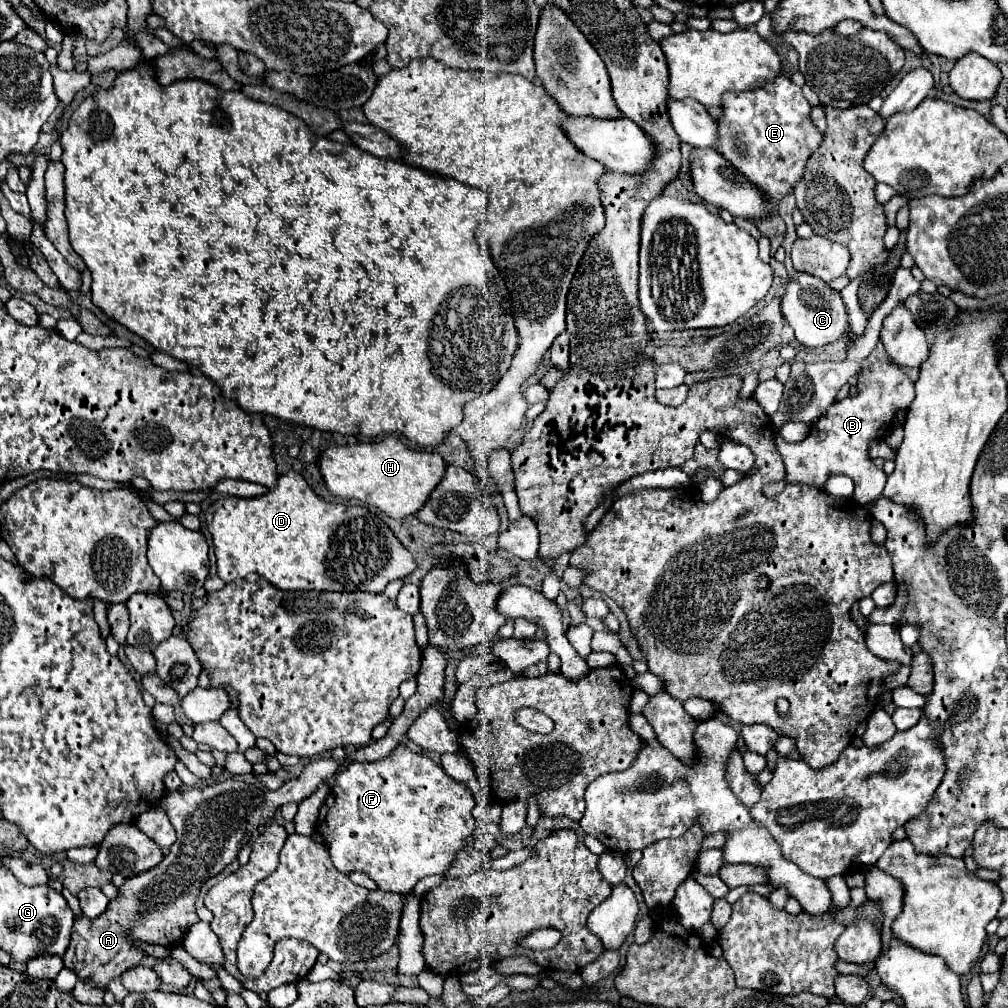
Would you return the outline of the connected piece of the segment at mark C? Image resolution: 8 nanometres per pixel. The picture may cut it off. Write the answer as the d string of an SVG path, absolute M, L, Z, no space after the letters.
M806 273L794 275L794 281L788 285L786 295L782 297L782 313L788 325L794 329L798 343L808 349L824 347L842 339L850 327L848 313L840 293L830 289L822 279L806 275Z

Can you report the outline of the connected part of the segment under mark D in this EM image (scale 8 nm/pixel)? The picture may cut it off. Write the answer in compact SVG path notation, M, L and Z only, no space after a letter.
M288 471L288 473L280 475L278 485L274 489L270 489L266 495L262 495L262 497L254 497L254 499L220 497L206 511L206 525L208 525L208 529L212 533L212 541L214 541L214 547L216 547L214 555L216 555L216 565L218 565L218 577L224 583L238 581L238 579L246 577L248 573L260 573L260 577L264 577L270 585L276 585L276 589L284 589L284 591L312 591L312 589L318 589L318 591L368 591L368 593L384 593L384 589L386 589L386 585L390 581L404 579L406 575L410 575L416 569L416 561L414 561L412 553L394 537L390 527L380 517L370 513L366 507L350 507L350 505L330 503L330 501L322 499L320 495L314 493L314 489L308 485L308 481L302 475L298 475L296 471Z

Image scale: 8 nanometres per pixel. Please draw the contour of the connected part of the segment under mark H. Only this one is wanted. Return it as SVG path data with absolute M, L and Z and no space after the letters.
M386 435L380 441L328 447L320 455L320 471L332 495L360 499L378 507L388 517L406 519L420 511L432 489L444 479L446 461L438 453L412 451L398 437Z

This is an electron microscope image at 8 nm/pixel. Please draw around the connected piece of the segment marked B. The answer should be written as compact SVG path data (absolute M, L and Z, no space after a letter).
M874 363L866 367L858 377L858 393L836 401L828 413L810 429L808 437L800 443L786 443L776 435L778 451L786 465L784 483L816 485L824 489L824 481L832 475L846 475L854 481L854 499L860 505L873 502L881 496L884 488L884 471L878 469L870 455L868 443L886 437L894 413L908 407L914 399L914 383L900 371L896 363Z

